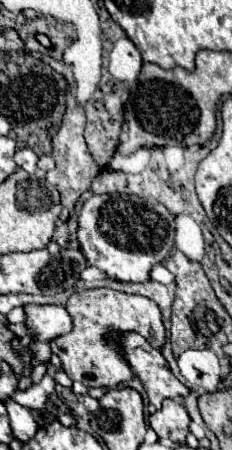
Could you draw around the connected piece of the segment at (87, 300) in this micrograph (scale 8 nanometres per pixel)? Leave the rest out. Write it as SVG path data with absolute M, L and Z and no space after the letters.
M94 288L82 290L70 296L66 310L74 320L74 328L70 334L64 334L52 340L52 352L60 356L64 372L72 380L80 380L88 388L114 388L126 380L134 378L132 368L128 366L124 352L120 350L120 342L112 330L118 332L138 332L152 346L162 348L166 342L166 330L162 324L162 314L154 300L134 294L116 292L110 288Z

